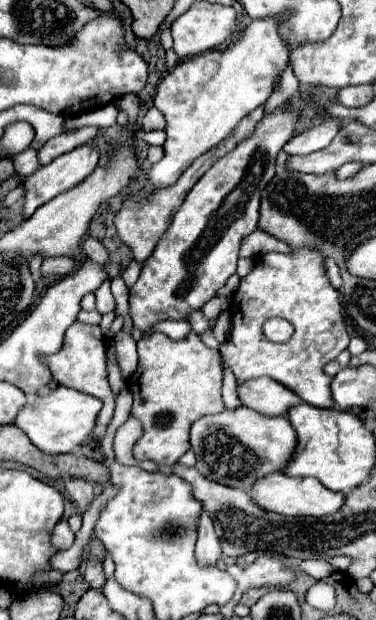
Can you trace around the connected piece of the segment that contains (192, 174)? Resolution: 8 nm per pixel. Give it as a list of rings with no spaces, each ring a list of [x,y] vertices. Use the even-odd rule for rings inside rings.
[[[256,107],[252,113],[248,113],[248,117],[244,117],[244,119],[236,125],[234,133],[230,133],[224,141],[220,141],[216,147],[212,147],[212,149],[206,151],[204,155],[200,155],[200,157],[180,175],[180,179],[176,181],[176,185],[172,185],[172,187],[168,187],[168,189],[164,189],[164,191],[152,195],[152,197],[148,199],[148,203],[140,203],[140,205],[138,205],[138,203],[134,203],[132,199],[124,201],[122,209],[118,211],[118,215],[116,215],[116,219],[114,219],[114,225],[116,225],[116,229],[118,229],[120,239],[132,249],[134,259],[136,259],[138,263],[142,263],[144,259],[148,259],[148,255],[154,251],[158,239],[160,239],[162,233],[168,229],[168,225],[170,225],[174,213],[180,209],[184,197],[186,197],[188,191],[194,187],[194,183],[210,169],[210,165],[212,165],[216,159],[220,159],[222,155],[226,155],[228,151],[232,151],[234,145],[236,145],[240,139],[248,137],[248,135],[252,133],[252,129],[256,127],[256,123],[258,123],[262,117],[264,117],[264,107]]]

